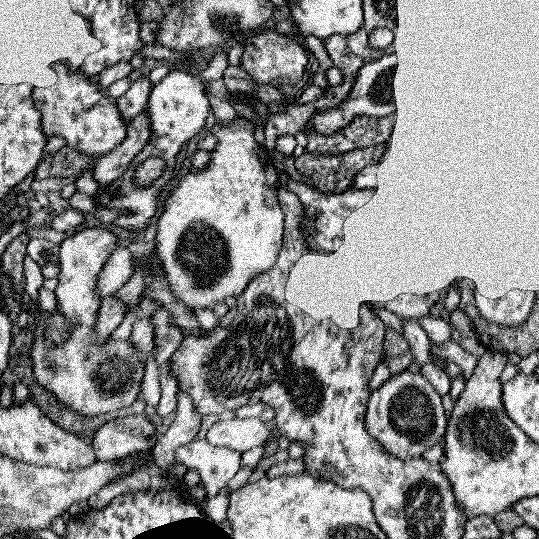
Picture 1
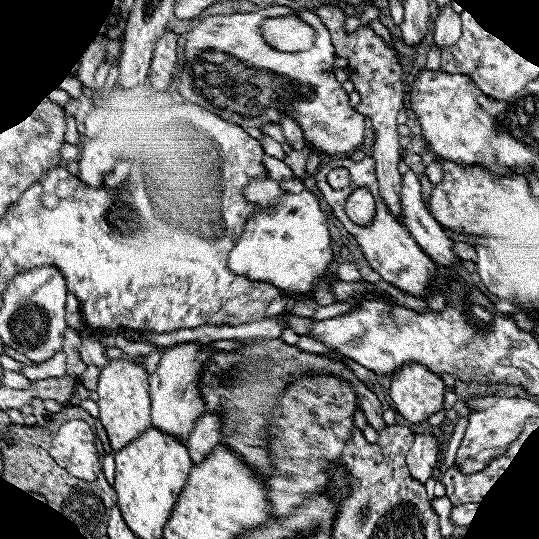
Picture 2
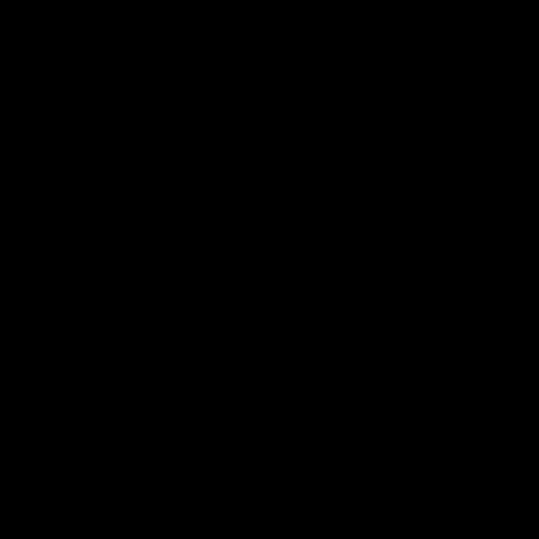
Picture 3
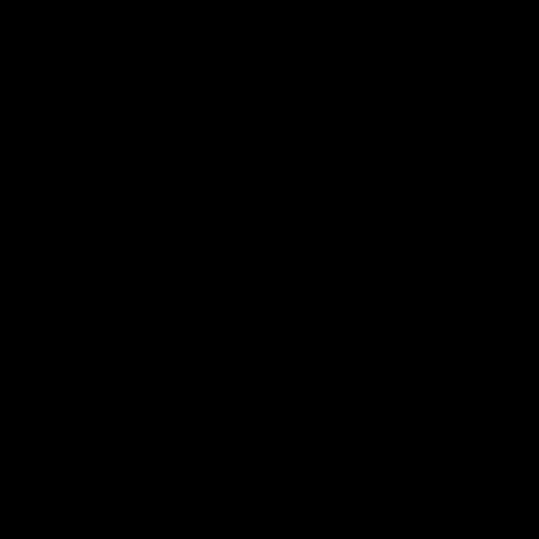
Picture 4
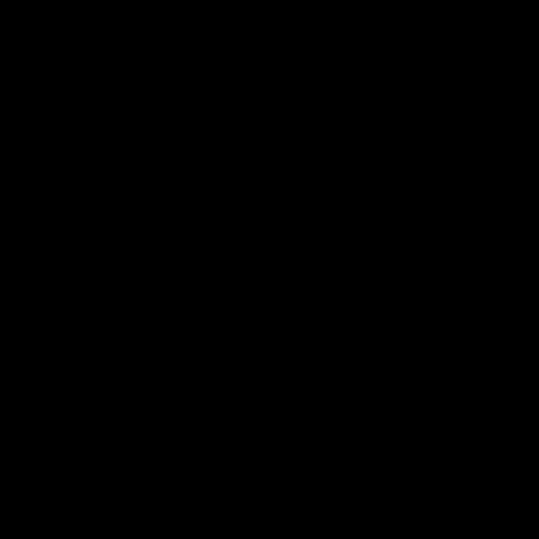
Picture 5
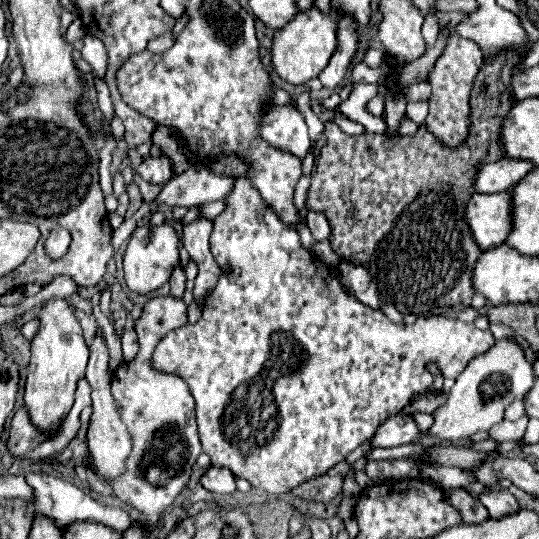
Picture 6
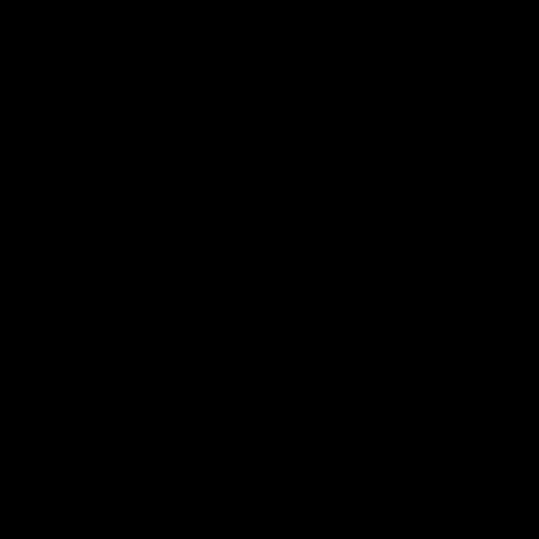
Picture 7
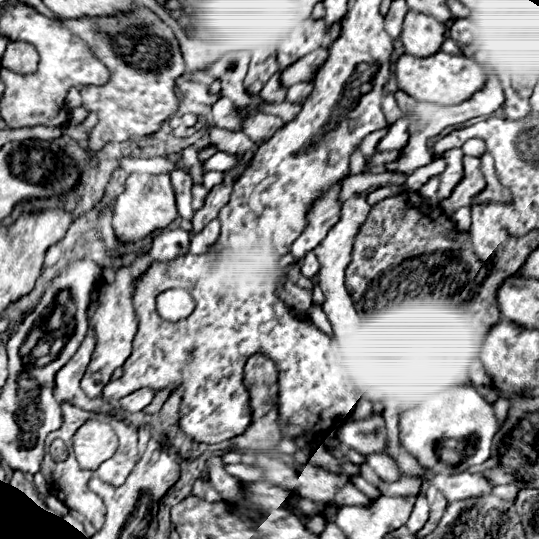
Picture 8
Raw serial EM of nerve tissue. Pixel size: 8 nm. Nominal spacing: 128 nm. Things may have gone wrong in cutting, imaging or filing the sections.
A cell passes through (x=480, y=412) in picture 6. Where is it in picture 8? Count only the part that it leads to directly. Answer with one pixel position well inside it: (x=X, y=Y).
(x=445, y=434)

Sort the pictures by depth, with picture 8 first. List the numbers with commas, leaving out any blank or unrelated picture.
8, 6, 2, 1

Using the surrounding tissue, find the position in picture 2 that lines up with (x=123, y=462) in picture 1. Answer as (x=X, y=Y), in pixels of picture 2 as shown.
(x=153, y=37)

